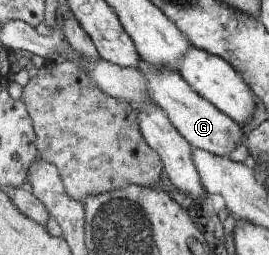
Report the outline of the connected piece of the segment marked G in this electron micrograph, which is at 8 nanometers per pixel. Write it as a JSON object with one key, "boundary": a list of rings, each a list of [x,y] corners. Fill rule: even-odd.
{"boundary":[[[139,59],[138,69],[147,79],[151,101],[165,111],[175,130],[179,131],[193,148],[207,151],[215,156],[228,157],[239,145],[244,143],[243,127],[216,109],[209,101],[200,97],[177,70],[160,67],[156,73],[152,66],[141,59]]]}

